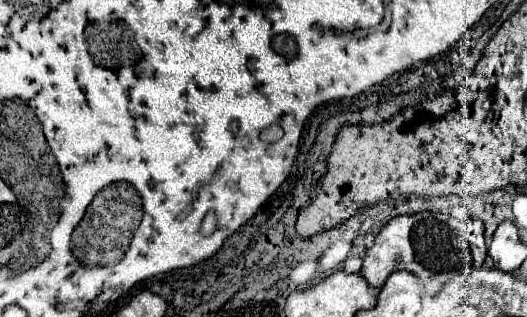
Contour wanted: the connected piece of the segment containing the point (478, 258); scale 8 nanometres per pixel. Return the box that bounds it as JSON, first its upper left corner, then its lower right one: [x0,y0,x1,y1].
[361,212,487,294]

